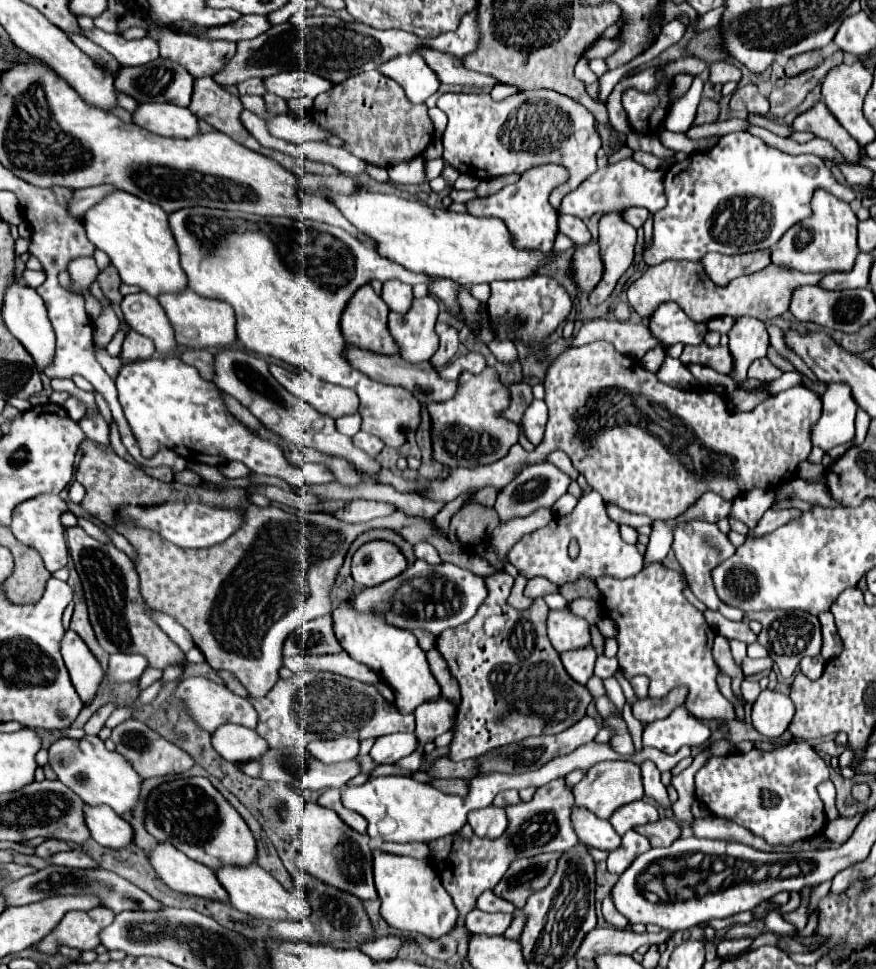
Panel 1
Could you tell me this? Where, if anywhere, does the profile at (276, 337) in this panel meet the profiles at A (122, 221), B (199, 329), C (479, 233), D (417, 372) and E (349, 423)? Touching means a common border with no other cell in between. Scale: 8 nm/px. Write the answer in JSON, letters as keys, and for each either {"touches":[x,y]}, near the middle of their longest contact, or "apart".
{"A":{"touches":[177,250]},"B":{"touches":[222,301]},"C":{"touches":[395,262]},"D":{"touches":[375,379]},"E":{"touches":[361,420]}}

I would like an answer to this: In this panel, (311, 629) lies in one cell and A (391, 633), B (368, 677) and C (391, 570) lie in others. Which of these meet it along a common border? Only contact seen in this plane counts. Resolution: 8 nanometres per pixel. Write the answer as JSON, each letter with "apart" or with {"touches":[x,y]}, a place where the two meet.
{"A":{"touches":[334,632]},"B":{"touches":[312,654]},"C":"apart"}

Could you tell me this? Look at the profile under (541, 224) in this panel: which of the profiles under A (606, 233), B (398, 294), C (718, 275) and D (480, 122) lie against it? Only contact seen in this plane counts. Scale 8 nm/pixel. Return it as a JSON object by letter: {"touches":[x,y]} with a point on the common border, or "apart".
{"A":"apart","B":"apart","C":"apart","D":{"touches":[557,185]}}

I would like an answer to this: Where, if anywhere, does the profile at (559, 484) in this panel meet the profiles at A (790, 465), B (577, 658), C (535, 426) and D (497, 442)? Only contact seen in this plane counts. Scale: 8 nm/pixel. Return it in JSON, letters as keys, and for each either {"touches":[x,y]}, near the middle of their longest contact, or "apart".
{"A":{"touches":[510,481]},"B":"apart","C":"apart","D":"apart"}

